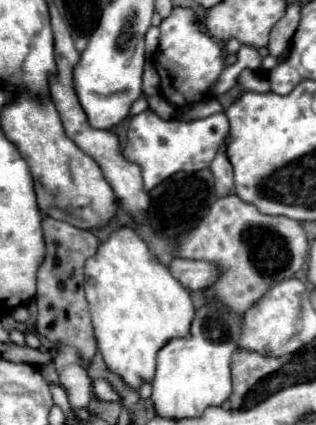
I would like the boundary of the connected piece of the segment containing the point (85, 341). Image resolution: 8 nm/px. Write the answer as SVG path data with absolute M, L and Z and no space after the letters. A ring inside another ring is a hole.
M53 217L43 219L43 233L47 255L39 269L37 277L37 333L47 337L55 347L53 365L59 373L61 387L67 391L71 409L87 407L91 397L91 379L89 379L89 361L97 353L97 341L91 327L89 305L83 291L83 265L89 257L93 257L101 245L101 241L91 231L81 231L69 223L57 221ZM83 359L85 365L79 365Z

